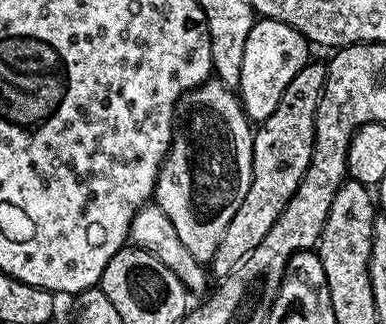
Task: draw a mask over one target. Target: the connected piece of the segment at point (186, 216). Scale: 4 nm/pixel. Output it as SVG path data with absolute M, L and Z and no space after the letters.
M207 80L195 90L190 90L180 99L180 125L174 131L174 139L170 141L170 150L162 162L162 171L158 174L158 185L154 187L156 204L172 220L172 228L176 228L176 236L184 240L184 248L192 252L199 263L206 264L214 257L220 240L244 196L248 196L252 172L252 152L254 136L252 123L242 111L238 95L227 83Z

